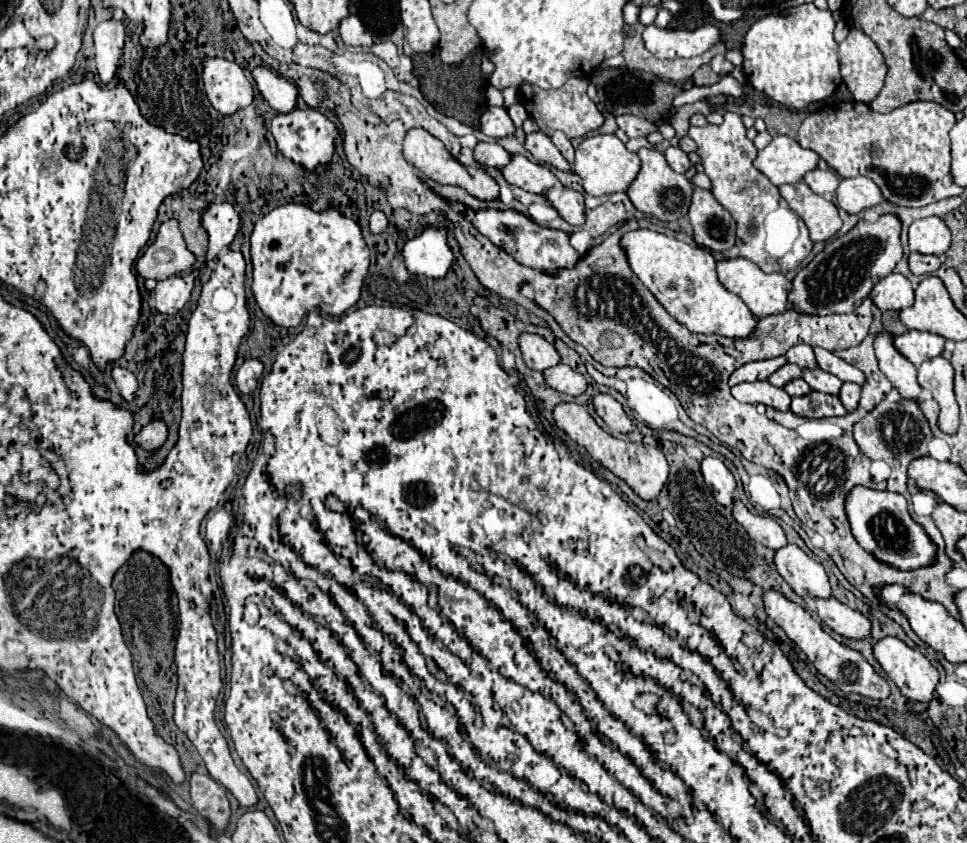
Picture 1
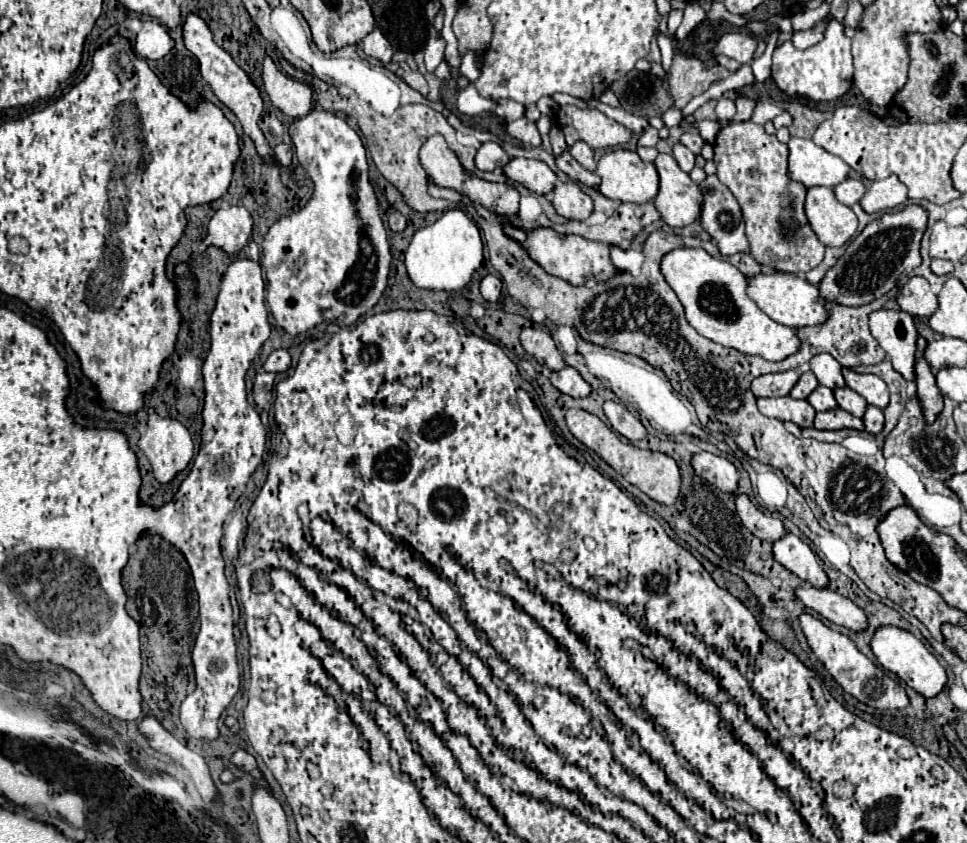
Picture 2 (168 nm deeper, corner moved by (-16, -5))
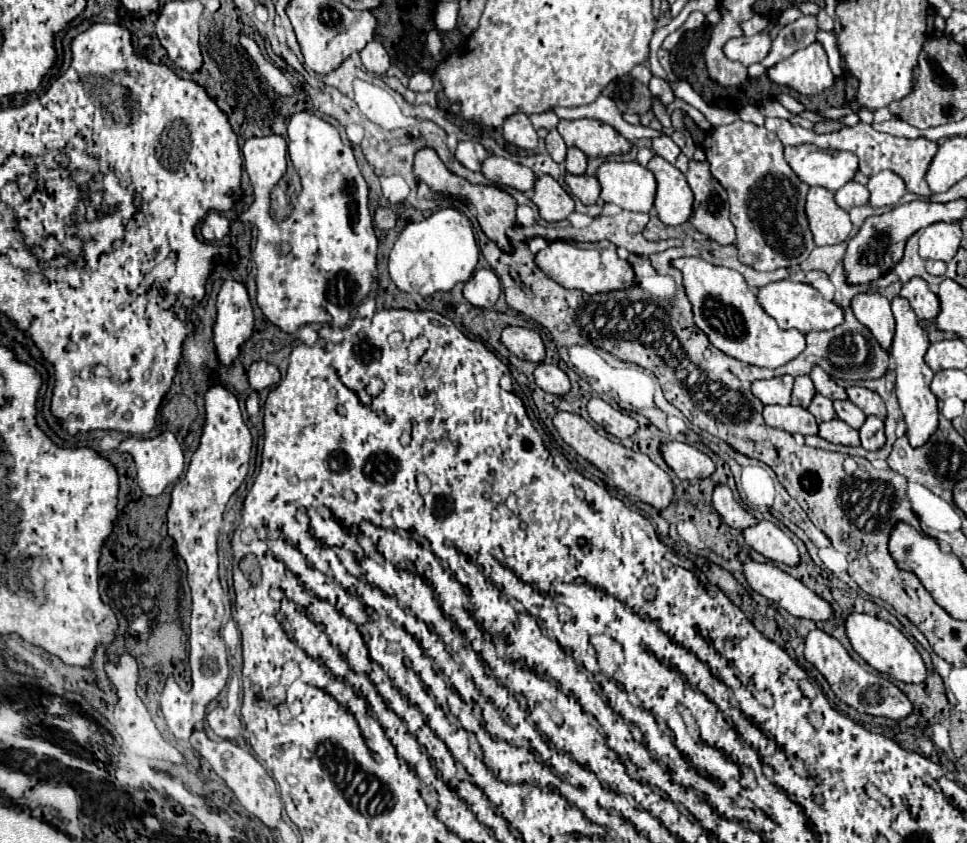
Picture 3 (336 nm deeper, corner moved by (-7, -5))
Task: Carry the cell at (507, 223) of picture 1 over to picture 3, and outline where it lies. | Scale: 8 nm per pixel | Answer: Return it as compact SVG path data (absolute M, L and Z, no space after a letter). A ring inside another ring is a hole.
M555 240L547 244L541 252L535 256L535 264L557 284L563 288L579 288L587 294L597 292L609 292L619 288L629 288L633 284L633 268L627 260L621 260L615 252L615 244L603 240L603 242L563 242Z

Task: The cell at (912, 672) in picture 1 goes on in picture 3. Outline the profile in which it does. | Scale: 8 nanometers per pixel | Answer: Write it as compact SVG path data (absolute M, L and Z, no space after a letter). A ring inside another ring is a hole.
M851 614L847 618L847 636L849 642L853 646L853 650L875 670L883 672L883 674L891 674L893 678L901 680L901 682L909 682L909 684L921 684L927 678L927 668L917 652L917 648L907 640L907 636L897 630L893 624L883 622L875 616L869 614Z

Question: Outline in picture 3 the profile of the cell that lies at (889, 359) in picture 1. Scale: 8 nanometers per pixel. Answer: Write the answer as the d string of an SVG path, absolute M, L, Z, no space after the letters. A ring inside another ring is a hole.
M857 294L851 302L855 318L871 330L875 340L885 352L891 350L891 338L895 338L895 318L891 304L881 294Z

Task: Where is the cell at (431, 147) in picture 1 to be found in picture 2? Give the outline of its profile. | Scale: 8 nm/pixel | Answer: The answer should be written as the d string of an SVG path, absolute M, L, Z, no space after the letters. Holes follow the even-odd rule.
M434 134L432 138L428 138L420 150L420 162L422 168L426 170L428 178L442 188L452 188L464 196L468 196L472 202L482 204L484 208L488 208L490 212L498 214L498 216L514 216L518 212L518 202L520 202L520 194L514 190L514 186L510 184L494 184L494 182L486 182L470 172L466 172L460 164L460 160L456 158L456 154L448 148L446 140L440 134Z

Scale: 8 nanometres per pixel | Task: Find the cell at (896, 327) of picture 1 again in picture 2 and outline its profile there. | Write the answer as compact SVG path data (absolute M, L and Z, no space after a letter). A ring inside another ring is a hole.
M916 316L916 318L914 318L914 324L916 324L918 332L920 332L928 342L932 342L932 340L938 340L938 338L940 338L940 334L938 334L938 332L934 332L934 330L928 326L928 318L926 318L926 316L924 316L924 318Z

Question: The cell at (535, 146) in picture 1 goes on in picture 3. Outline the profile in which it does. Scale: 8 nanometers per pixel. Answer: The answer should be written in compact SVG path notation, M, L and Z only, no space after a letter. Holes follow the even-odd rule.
M565 174L565 182L569 184L571 192L583 202L583 204L595 204L599 198L599 182L595 176L587 176L587 174Z

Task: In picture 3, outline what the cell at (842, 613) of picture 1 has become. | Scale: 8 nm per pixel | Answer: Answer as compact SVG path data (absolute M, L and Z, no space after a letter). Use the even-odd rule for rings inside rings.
M747 560L745 564L745 578L747 578L747 582L749 582L749 586L755 590L755 592L759 592L759 594L763 594L765 598L769 598L769 600L773 600L773 602L777 602L781 608L785 608L791 616L797 616L797 618L809 618L809 620L829 620L831 616L833 616L833 606L827 602L827 600L823 600L821 596L817 596L813 590L809 590L805 584L801 584L797 578L789 578L789 574L787 572L783 572L783 570L779 570L777 566L773 566L773 564L759 564L759 562L753 562L753 560Z

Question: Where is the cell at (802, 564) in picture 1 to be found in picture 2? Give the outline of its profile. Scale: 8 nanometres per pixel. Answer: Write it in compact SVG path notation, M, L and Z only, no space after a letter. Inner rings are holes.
M786 532L772 544L772 554L784 568L794 572L802 580L810 582L816 588L826 588L828 576L822 570L818 556L810 550L804 540L800 540L792 532Z

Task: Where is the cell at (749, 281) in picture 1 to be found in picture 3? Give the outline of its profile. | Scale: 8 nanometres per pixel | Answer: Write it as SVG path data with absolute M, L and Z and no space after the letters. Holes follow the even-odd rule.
M779 280L771 282L757 290L757 302L759 306L777 320L779 328L789 330L795 328L799 332L811 332L811 330L831 330L843 322L843 310L835 304L825 300L813 286L793 280Z

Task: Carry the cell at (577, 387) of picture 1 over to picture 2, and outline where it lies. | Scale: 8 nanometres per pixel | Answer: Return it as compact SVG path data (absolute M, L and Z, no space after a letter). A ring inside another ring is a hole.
M564 366L560 372L552 372L550 382L562 394L568 394L572 398L584 398L584 396L588 396L592 392L590 384L580 376L580 372L570 368L570 366Z

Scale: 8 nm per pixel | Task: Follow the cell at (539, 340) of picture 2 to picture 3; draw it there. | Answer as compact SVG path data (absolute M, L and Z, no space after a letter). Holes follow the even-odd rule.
M507 326L503 330L501 342L517 358L523 358L523 360L529 360L529 362L535 362L535 364L541 364L545 360L545 346L543 346L541 336L535 330Z

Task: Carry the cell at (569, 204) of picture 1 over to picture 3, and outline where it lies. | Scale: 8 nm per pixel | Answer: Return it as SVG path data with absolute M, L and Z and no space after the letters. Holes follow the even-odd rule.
M551 176L537 178L537 182L535 182L535 196L531 200L539 208L541 218L547 220L547 222L565 220L575 210L573 198Z

